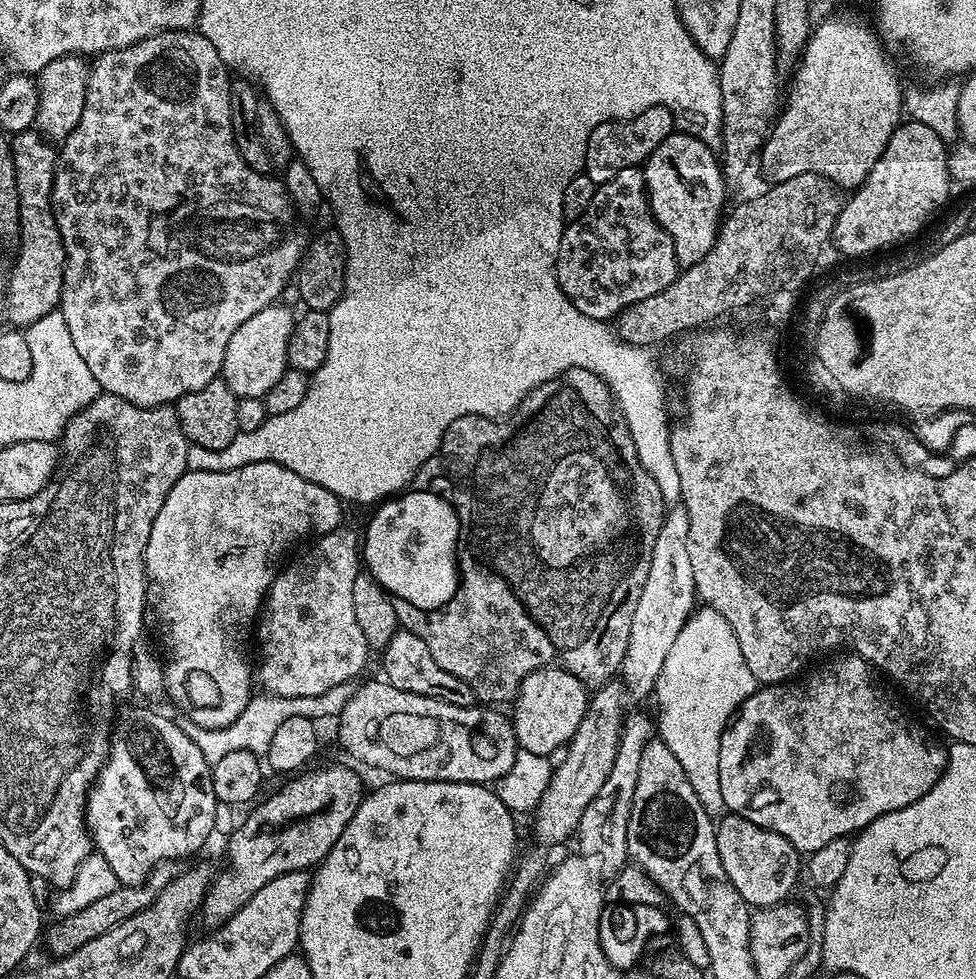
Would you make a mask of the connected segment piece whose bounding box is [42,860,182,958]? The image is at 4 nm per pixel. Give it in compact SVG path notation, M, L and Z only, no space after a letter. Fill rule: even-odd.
M163 860L158 862L154 866L154 870L150 870L144 883L138 886L120 884L114 890L110 890L110 894L96 899L95 902L90 902L90 906L82 906L80 912L53 919L53 924L49 928L47 925L46 931L43 933L42 944L52 951L53 957L69 956L71 952L78 950L78 946L86 946L86 942L98 938L98 934L106 934L106 930L114 930L114 926L126 922L126 918L134 918L134 914L146 910L146 906L150 906L154 902L154 898L158 898L158 894L162 894L162 890L166 890L166 886L170 886L170 882L174 882L174 878L180 876L181 871L181 861Z

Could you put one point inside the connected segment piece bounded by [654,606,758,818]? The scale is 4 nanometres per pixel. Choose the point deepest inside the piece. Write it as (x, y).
(704, 681)

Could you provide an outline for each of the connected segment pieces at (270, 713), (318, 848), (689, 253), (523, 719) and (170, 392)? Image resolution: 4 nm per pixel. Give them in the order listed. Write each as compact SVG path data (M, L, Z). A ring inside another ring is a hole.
M348 681L339 683L338 686L332 686L324 694L307 696L306 698L282 698L281 696L256 694L248 701L246 710L242 710L242 714L238 714L238 718L230 726L203 728L187 718L181 719L179 725L186 734L186 738L190 738L190 742L194 742L194 746L198 746L198 750L202 750L202 758L206 758L208 764L214 765L225 754L230 754L230 750L251 748L257 754L267 753L274 733L282 727L282 722L286 722L286 718L304 717L323 722L326 718L339 717L341 710L345 708L346 703L353 697L356 690L357 685L353 681Z
M344 764L316 767L309 767L293 775L289 779L292 781L282 785L273 796L265 795L251 809L253 812L245 820L243 817L227 837L228 865L221 872L215 873L212 883L208 886L208 893L200 904L198 920L205 924L205 929L220 928L234 913L242 910L242 906L246 906L246 902L250 902L250 898L254 898L254 894L258 894L262 886L266 886L266 882L274 882L274 878L285 876L288 872L308 872L315 869L334 846L334 842L338 842L342 830L346 830L350 818L354 818L358 806L364 801L366 787L364 788L363 782L360 781L359 774Z
M676 130L664 139L654 154L648 156L642 171L648 191L648 205L662 230L666 230L674 242L677 265L685 269L702 262L702 258L706 258L714 246L726 212L726 177L717 153L698 138Z
M549 666L531 672L516 691L510 708L517 745L533 754L551 757L554 750L564 748L574 738L574 730L578 730L578 722L586 714L589 699L586 685L566 670Z
M199 30L157 32L125 48L101 52L91 61L82 118L78 118L78 126L74 126L72 133L58 148L52 209L58 222L58 234L62 234L62 246L66 250L58 312L64 315L64 324L68 327L67 339L77 348L78 354L82 354L90 374L98 378L100 389L107 395L126 398L126 402L143 408L159 404L175 405L186 394L202 390L202 386L217 379L222 370L222 358L226 358L226 345L234 330L238 330L246 318L254 318L258 310L268 308L281 299L284 287L287 284L289 287L296 267L304 257L306 240L300 237L292 221L288 189L283 179L276 177L275 180L275 175L250 170L250 166L242 162L242 154L238 154L230 122L231 89L229 68L222 58L218 58L218 50L210 46Z

